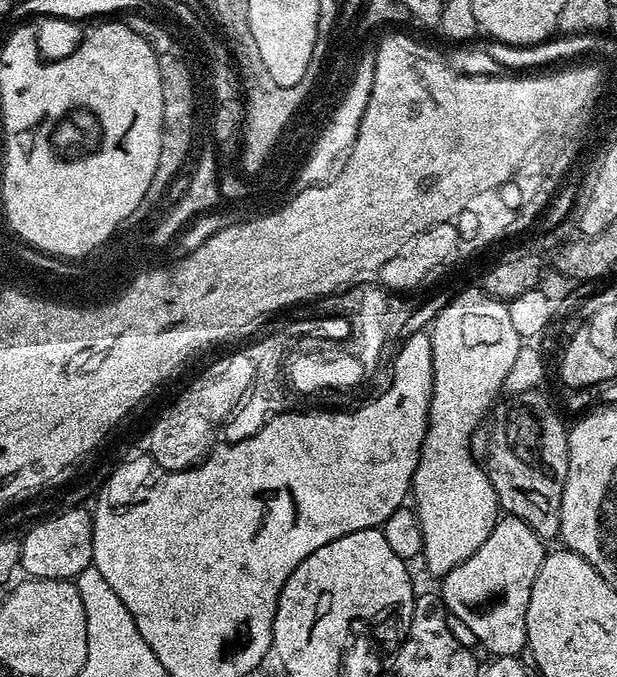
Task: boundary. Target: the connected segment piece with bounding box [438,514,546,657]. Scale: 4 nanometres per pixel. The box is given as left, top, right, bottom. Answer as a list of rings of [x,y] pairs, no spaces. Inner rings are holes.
[[[501,515],[496,521],[494,530],[490,530],[490,538],[466,558],[452,572],[446,573],[439,581],[438,591],[444,599],[444,607],[453,617],[457,616],[468,627],[468,632],[493,657],[519,657],[520,651],[528,643],[526,634],[526,610],[530,606],[530,590],[534,586],[534,578],[538,578],[538,570],[546,555],[545,541],[541,540],[522,518]]]

